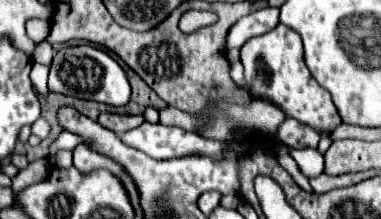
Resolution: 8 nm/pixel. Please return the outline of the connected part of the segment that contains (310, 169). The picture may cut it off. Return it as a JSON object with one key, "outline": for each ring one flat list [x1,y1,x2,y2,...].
{"outline":[[289,149,289,153,305,177,311,179,323,173,323,155,317,149]]}

